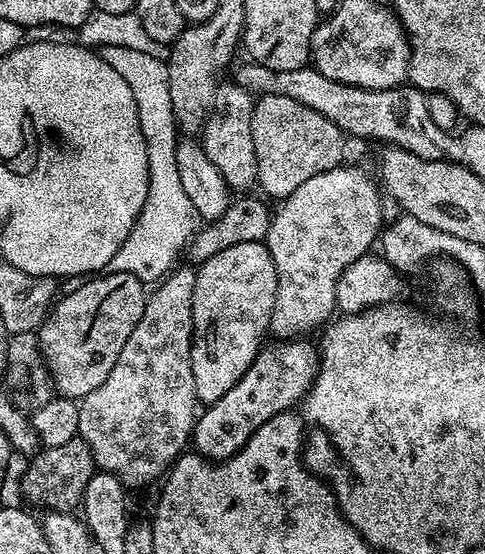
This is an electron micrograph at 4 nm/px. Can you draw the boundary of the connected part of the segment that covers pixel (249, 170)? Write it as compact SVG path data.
M234 82L220 83L215 89L214 104L201 127L201 147L232 190L247 188L257 180L257 154L253 146L254 109L255 100L251 93Z

